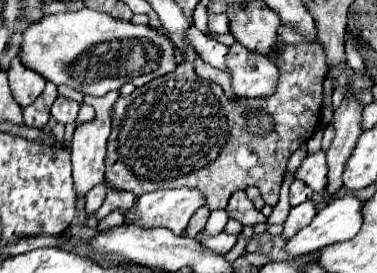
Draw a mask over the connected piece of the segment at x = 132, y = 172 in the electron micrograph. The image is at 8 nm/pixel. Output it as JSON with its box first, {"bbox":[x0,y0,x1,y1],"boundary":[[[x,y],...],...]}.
{"bbox":[104,26,328,212],"boundary":[[[280,26],[276,46],[278,52],[270,60],[280,70],[280,76],[276,92],[266,98],[226,98],[218,84],[198,78],[190,62],[178,64],[174,72],[136,88],[130,96],[120,96],[112,106],[112,134],[108,138],[108,152],[104,158],[106,188],[146,194],[158,188],[192,186],[206,196],[206,206],[212,212],[224,210],[234,192],[256,186],[262,192],[264,202],[276,206],[288,158],[320,126],[322,82],[328,72],[320,42],[306,44],[292,28]]]}

